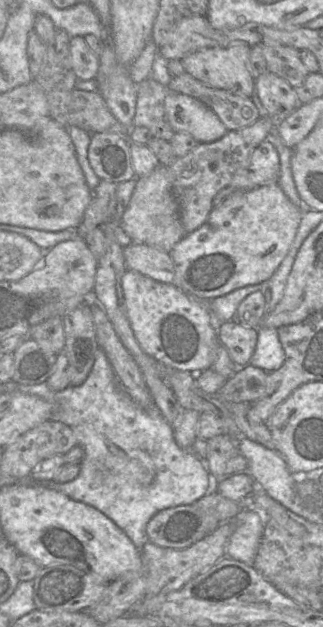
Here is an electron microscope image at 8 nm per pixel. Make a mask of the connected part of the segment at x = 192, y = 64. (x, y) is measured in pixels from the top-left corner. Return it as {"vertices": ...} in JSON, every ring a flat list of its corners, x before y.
{"vertices":[[236,42,227,47,202,49,186,55,181,61,185,72,202,83,221,90,251,97,255,91,255,78,251,74,249,54,252,47]]}

